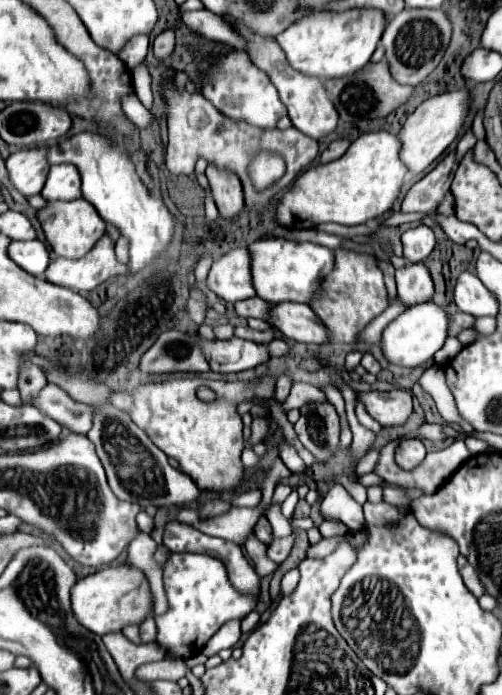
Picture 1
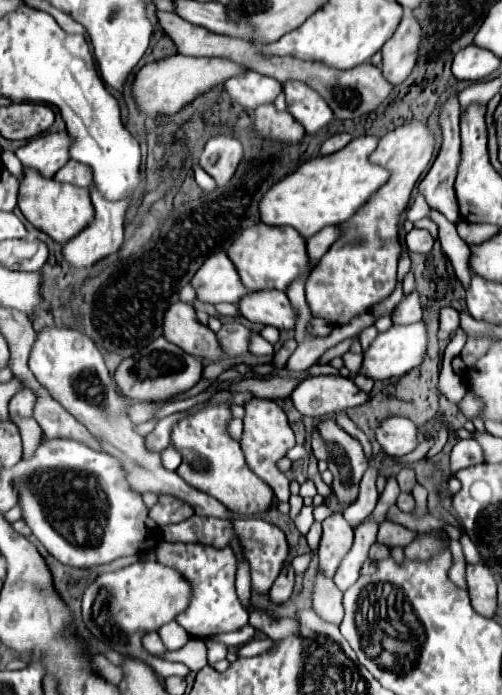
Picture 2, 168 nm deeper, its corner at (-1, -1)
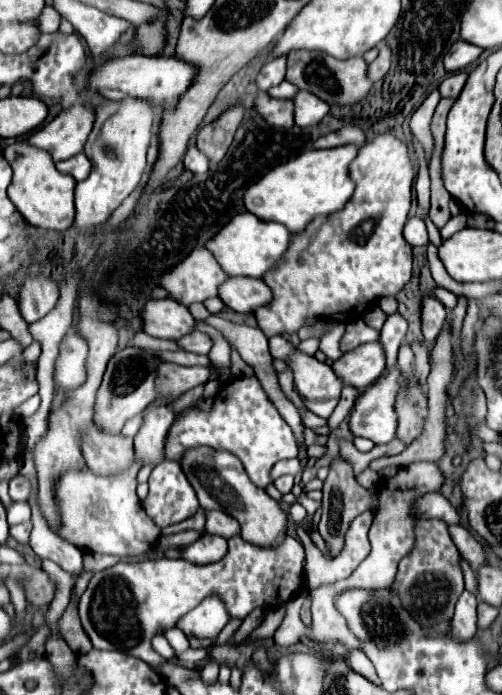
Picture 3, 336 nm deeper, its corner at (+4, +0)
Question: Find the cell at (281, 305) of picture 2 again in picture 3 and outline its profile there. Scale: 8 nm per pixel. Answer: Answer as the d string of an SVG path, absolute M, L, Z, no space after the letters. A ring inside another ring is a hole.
M232 277L220 285L220 297L230 309L238 313L252 313L274 299L270 287L262 279L232 279Z

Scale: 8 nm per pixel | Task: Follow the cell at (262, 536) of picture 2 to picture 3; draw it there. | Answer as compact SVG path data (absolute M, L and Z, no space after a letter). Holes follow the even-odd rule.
M234 535L230 537L228 545L230 547L224 559L220 559L214 565L196 567L184 559L162 557L162 559L148 559L140 563L118 563L100 573L94 573L88 583L88 589L84 591L80 599L80 621L92 645L96 649L110 649L110 651L118 649L146 661L150 667L160 667L166 663L166 659L152 649L150 639L156 633L162 633L174 627L176 621L184 613L188 613L192 607L196 607L206 595L218 593L224 599L230 617L240 617L240 619L244 619L256 607L266 607L266 609L280 607L298 595L298 589L302 587L302 581L304 581L304 569L302 569L304 547L298 539L286 535L280 547L260 547L260 545L244 541L240 535Z

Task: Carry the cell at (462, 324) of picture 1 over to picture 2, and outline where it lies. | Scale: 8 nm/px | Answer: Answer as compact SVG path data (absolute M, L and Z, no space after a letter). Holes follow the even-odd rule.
M443 308L441 316L439 316L439 340L449 338L451 332L455 332L459 326L459 312L455 308Z

